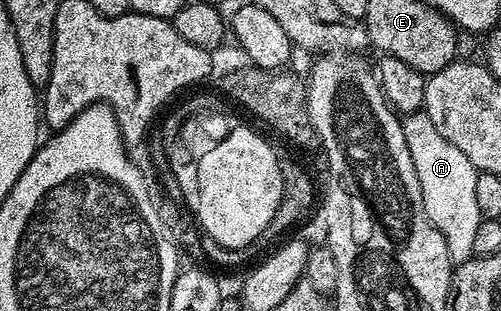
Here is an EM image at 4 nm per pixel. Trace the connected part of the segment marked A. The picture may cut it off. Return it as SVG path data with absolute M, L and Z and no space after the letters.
M424 111L413 112L403 117L404 133L406 134L406 146L410 150L410 158L414 158L414 170L418 174L418 186L422 190L422 202L424 213L446 238L446 250L450 254L453 265L464 264L471 260L474 250L474 237L481 222L478 202L474 198L474 178L477 169L442 134L438 134L438 128L434 122L430 122Z

